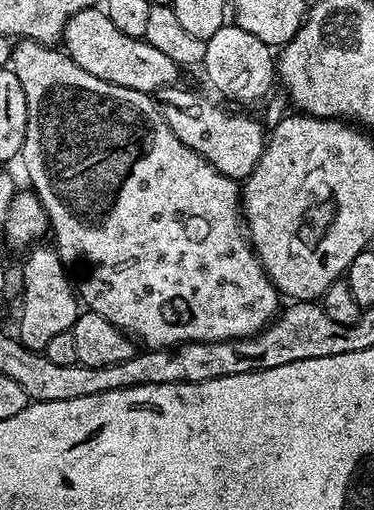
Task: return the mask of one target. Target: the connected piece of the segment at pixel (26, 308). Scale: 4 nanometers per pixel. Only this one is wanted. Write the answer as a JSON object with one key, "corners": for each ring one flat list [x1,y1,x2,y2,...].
{"corners":[[39,245,32,248,23,265,23,303,21,317,16,331,19,342,27,350,44,352,50,339,54,336,70,332,81,312,78,296,69,281,66,266,60,260,54,248]]}

